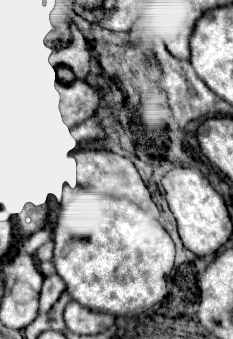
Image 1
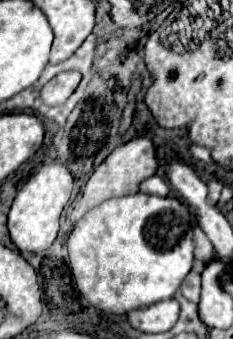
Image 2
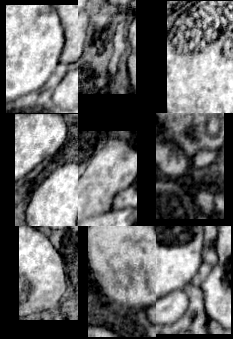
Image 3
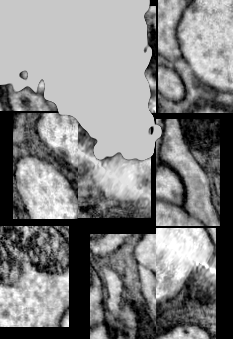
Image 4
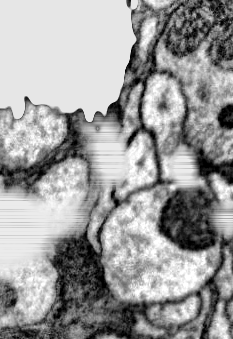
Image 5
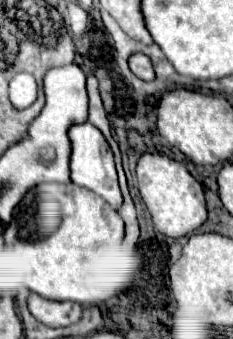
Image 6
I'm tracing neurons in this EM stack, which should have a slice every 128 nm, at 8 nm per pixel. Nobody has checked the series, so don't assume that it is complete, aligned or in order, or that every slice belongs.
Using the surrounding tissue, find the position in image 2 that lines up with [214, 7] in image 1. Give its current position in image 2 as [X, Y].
[18, 7]

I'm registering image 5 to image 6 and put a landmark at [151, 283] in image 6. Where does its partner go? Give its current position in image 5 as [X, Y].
[81, 283]

